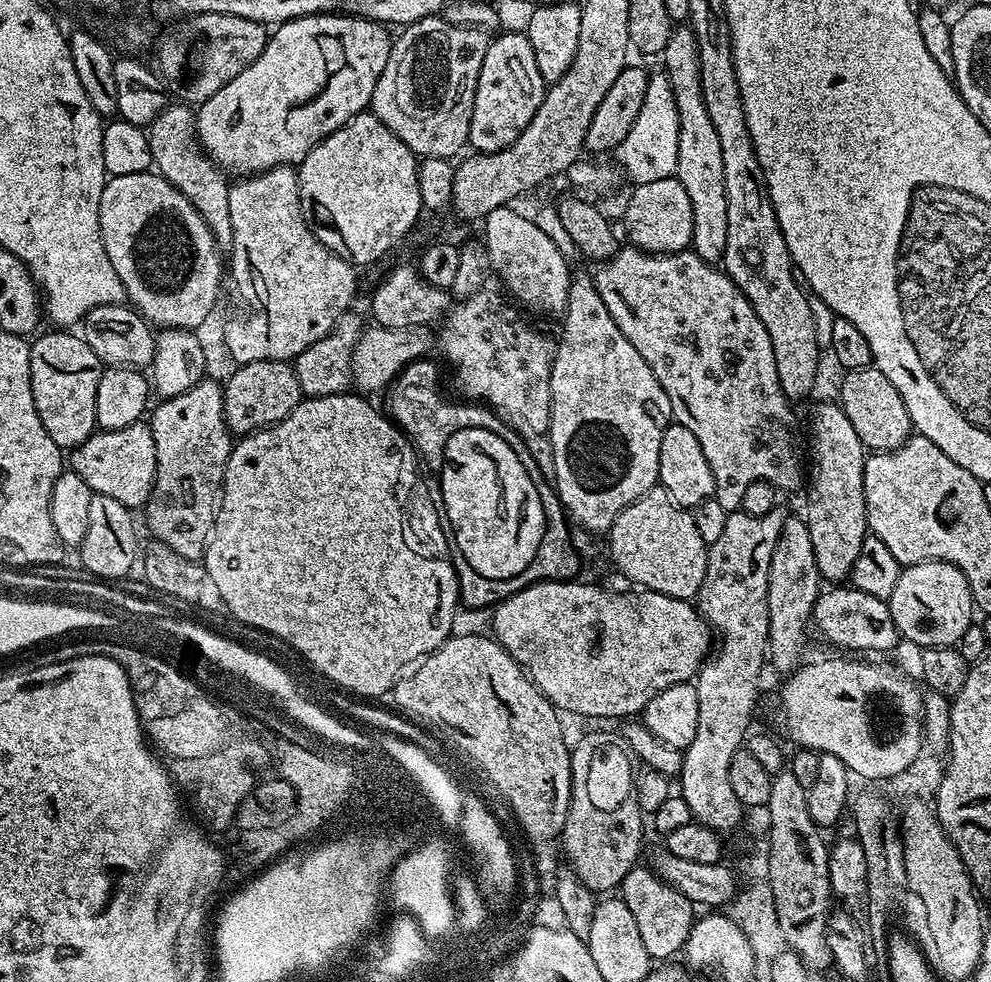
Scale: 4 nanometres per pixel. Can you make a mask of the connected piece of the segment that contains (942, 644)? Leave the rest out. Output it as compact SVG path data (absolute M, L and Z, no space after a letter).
M923 560L901 567L900 575L895 577L893 584L896 585L893 586L892 593L887 593L886 596L890 618L894 618L894 626L898 626L901 637L905 641L917 644L917 649L951 648L959 645L962 634L966 634L966 630L974 623L974 605L966 574L962 574L962 570L958 570L958 566L950 562Z

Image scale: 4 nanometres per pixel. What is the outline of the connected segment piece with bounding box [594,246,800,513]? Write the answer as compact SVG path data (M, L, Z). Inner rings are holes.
M631 246L621 247L609 260L603 261L600 268L594 272L596 289L598 294L602 294L602 302L606 302L606 310L610 310L610 318L618 322L618 330L626 334L626 339L630 341L630 346L646 358L646 366L654 370L654 378L666 390L666 398L670 398L672 407L672 420L677 424L686 426L686 430L694 433L694 438L698 438L698 443L702 446L702 454L706 454L706 462L710 462L710 470L714 474L714 486L716 494L714 504L724 508L725 513L737 511L743 502L743 494L749 489L750 484L756 480L765 480L777 490L783 488L796 488L800 484L800 456L796 453L796 416L792 413L793 401L782 390L782 382L778 382L778 366L774 358L774 346L770 342L770 334L766 334L766 326L762 326L762 318L754 314L754 306L738 290L738 286L728 276L728 273L721 270L715 264L708 264L698 254L691 250L683 252L644 252L641 248Z

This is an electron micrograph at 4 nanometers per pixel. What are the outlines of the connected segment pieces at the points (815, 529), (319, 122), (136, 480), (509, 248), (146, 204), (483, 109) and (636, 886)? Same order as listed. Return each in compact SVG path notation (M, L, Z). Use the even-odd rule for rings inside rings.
M839 403L820 404L812 412L812 432L816 435L816 452L820 457L816 460L816 489L812 492L812 497L808 500L808 514L806 514L807 526L810 532L810 538L813 540L814 558L817 559L817 568L821 577L828 582L842 582L845 577L852 576L852 567L855 560L862 550L864 537L869 534L868 519L866 518L866 494L864 493L864 462L866 459L866 449L862 438L858 438L858 434L854 431L854 425L851 424L850 418L846 418L846 414L841 410Z
M351 14L299 16L279 25L269 35L258 59L246 66L238 78L222 86L218 94L199 105L195 113L196 138L202 151L236 178L270 168L298 166L314 146L371 105L374 86L392 53L394 40L391 35L388 37L388 32L383 24Z
M141 422L126 426L122 430L110 430L109 432L97 430L93 432L90 438L86 438L86 442L71 449L70 468L71 471L78 474L78 478L82 478L82 482L86 482L86 486L90 486L93 494L114 498L130 510L143 509L150 498L156 477L156 447L154 446L151 423Z
M512 206L495 208L483 217L482 244L487 248L491 271L504 279L505 286L512 291L511 299L517 305L525 304L532 312L563 313L572 276L560 253L561 245L553 242L539 223L536 225L534 221L519 216L514 209Z
M152 170L139 172L138 174L122 174L121 176L113 176L105 179L102 198L98 206L98 214L100 215L102 242L106 246L106 254L110 258L110 266L114 266L114 274L118 274L118 278L122 278L122 286L124 287L124 295L127 303L135 308L149 324L155 326L157 329L199 329L199 324L211 314L212 307L215 306L216 299L220 296L220 275L223 277L226 272L225 265L223 263L220 265L221 249L216 243L214 234L210 234L210 226L206 226L202 214L198 214L198 210L194 205L192 205L170 181L164 179L163 176Z
M504 32L500 37L489 39L486 58L482 58L482 70L478 74L478 86L474 90L474 106L468 127L468 144L477 153L501 152L508 148L530 126L538 106L542 106L546 85L542 74L538 74L538 62L534 58L534 46L528 41L527 35L520 32Z
M648 866L630 869L624 881L620 883L618 892L626 906L630 906L634 922L638 922L638 935L642 937L642 943L646 946L646 954L650 954L656 962L668 962L676 958L672 956L679 957L692 929L693 904Z

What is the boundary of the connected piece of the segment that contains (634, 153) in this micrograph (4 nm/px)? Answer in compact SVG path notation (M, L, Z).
M663 70L653 71L648 78L646 98L642 98L642 110L630 126L630 134L618 149L618 156L624 159L623 175L632 179L633 185L646 182L658 182L658 178L675 176L678 162L678 106L674 102L674 90L668 81L668 74Z

